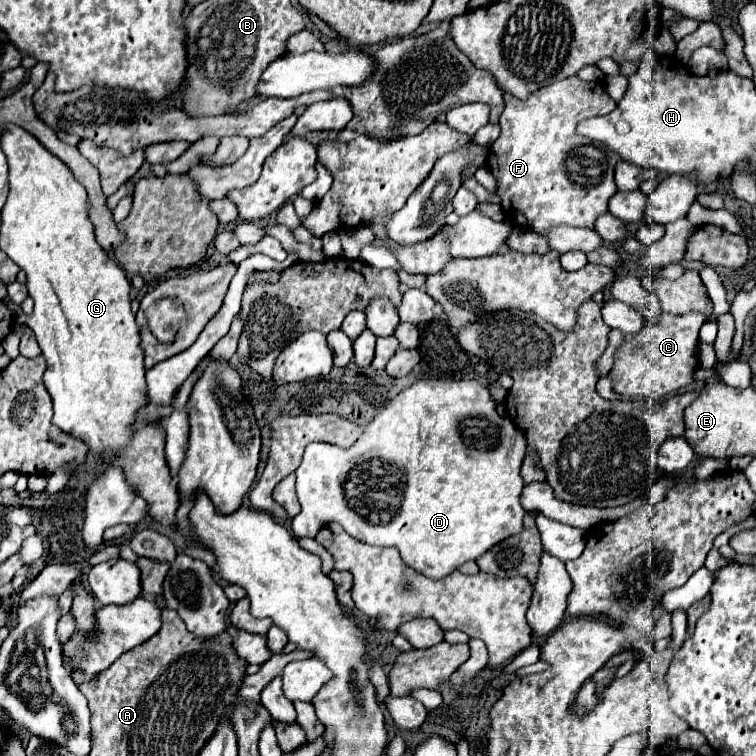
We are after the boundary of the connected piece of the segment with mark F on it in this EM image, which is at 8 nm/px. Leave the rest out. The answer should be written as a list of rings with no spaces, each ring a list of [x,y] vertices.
[[[574,75],[566,81],[558,81],[554,85],[538,89],[526,101],[504,93],[504,103],[506,105],[500,115],[502,131],[496,143],[490,147],[486,167],[498,179],[498,195],[506,219],[510,219],[516,227],[530,229],[540,235],[546,235],[558,225],[594,227],[594,221],[602,213],[608,213],[608,199],[618,191],[618,187],[614,185],[614,167],[620,157],[614,151],[606,149],[606,145],[580,137],[576,133],[576,125],[582,119],[614,111],[616,101],[610,99],[600,81],[582,81]]]

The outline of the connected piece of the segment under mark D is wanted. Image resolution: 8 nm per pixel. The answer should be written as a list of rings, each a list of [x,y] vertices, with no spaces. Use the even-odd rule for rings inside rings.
[[[422,379],[422,381],[416,381],[412,387],[398,393],[388,403],[388,407],[384,407],[370,421],[364,435],[360,435],[354,441],[354,445],[342,449],[338,445],[316,441],[316,443],[310,443],[306,447],[304,459],[302,459],[300,467],[296,469],[296,493],[298,493],[298,501],[300,501],[302,509],[292,519],[292,533],[298,539],[300,537],[314,537],[322,525],[340,523],[348,535],[352,535],[354,539],[358,539],[362,543],[382,545],[382,547],[396,547],[400,551],[402,559],[410,567],[414,567],[416,571],[420,571],[428,577],[434,577],[434,579],[448,577],[452,571],[456,571],[464,563],[476,561],[482,553],[486,553],[488,549],[498,545],[498,541],[504,541],[506,537],[512,537],[514,533],[520,533],[524,529],[524,519],[526,519],[526,513],[528,513],[520,505],[520,495],[522,495],[522,489],[524,489],[520,467],[522,467],[524,455],[526,455],[526,437],[524,437],[524,433],[510,419],[498,415],[496,403],[490,397],[486,387],[482,387],[476,381],[452,381],[452,379]]]

